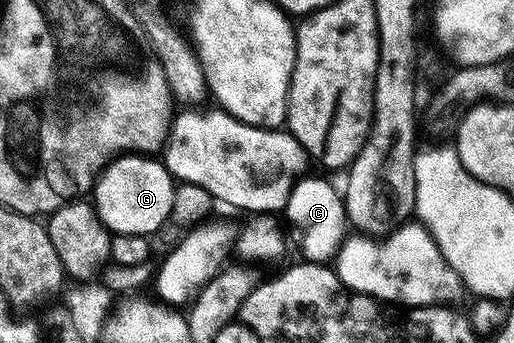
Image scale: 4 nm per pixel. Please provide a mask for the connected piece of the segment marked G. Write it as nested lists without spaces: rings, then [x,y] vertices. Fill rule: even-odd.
[[[121,155],[96,178],[94,204],[100,222],[113,234],[157,233],[170,215],[176,185],[163,160],[152,155]]]

